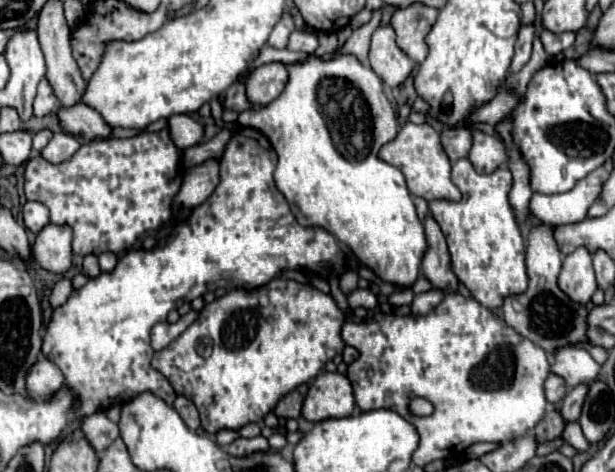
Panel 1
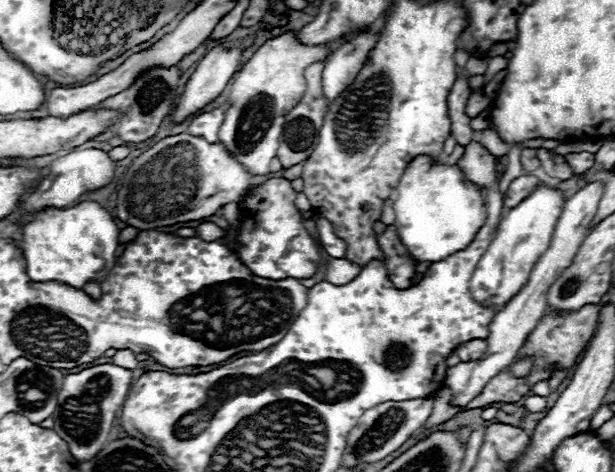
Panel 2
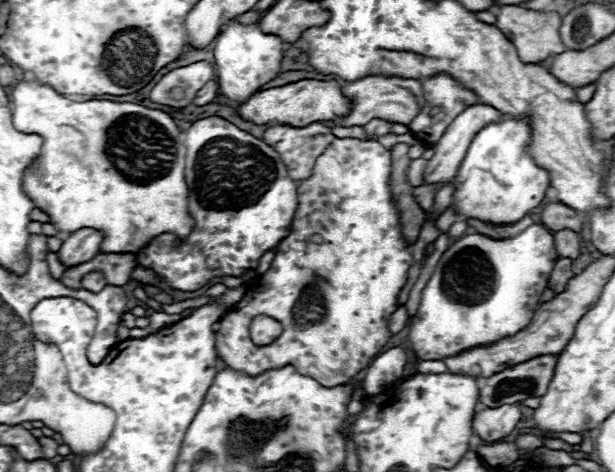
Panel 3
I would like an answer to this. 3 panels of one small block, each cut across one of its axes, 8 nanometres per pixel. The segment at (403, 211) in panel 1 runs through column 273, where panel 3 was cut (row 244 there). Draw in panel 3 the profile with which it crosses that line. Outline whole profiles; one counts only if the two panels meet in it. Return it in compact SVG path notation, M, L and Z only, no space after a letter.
M20 80L20 82L16 82L14 90L10 92L10 100L12 100L14 128L22 130L22 132L34 132L34 134L40 134L44 138L44 148L42 148L40 162L36 164L34 172L28 172L28 176L24 176L24 192L28 192L28 196L32 196L34 204L50 216L50 222L56 226L56 230L72 234L72 232L76 232L80 228L98 228L98 230L102 230L106 234L104 240L102 240L100 252L134 252L134 254L148 240L152 240L152 236L158 236L160 232L176 232L178 236L188 236L188 232L192 230L192 218L188 216L188 206L186 206L186 198L188 198L188 186L186 186L186 178L184 178L186 146L180 142L178 126L174 124L174 120L166 112L150 110L150 108L134 104L134 102L110 102L110 100L76 102L62 96L62 94L58 94L52 86L40 84L36 80Z

